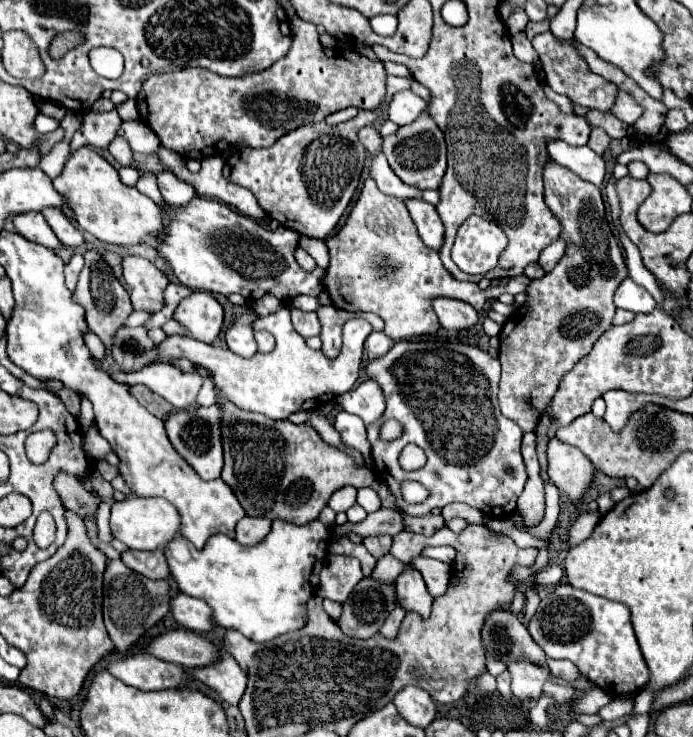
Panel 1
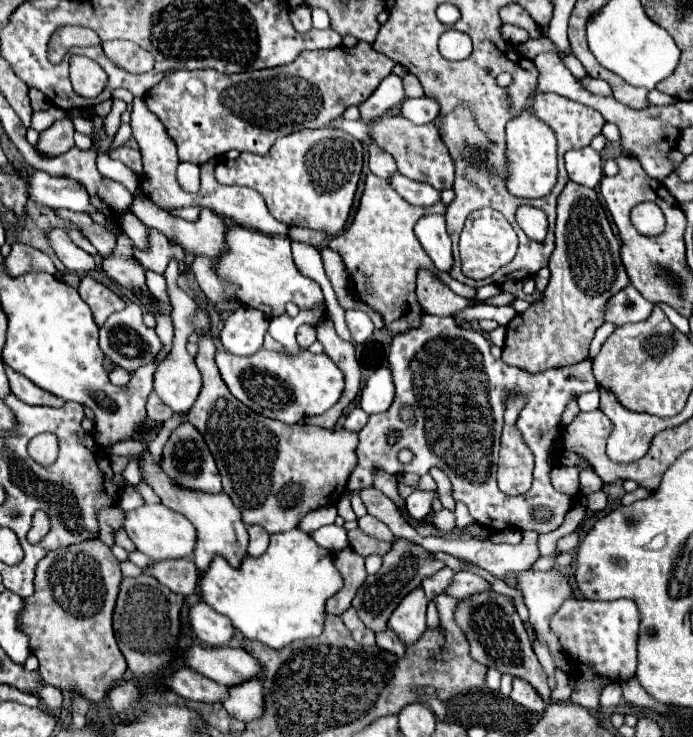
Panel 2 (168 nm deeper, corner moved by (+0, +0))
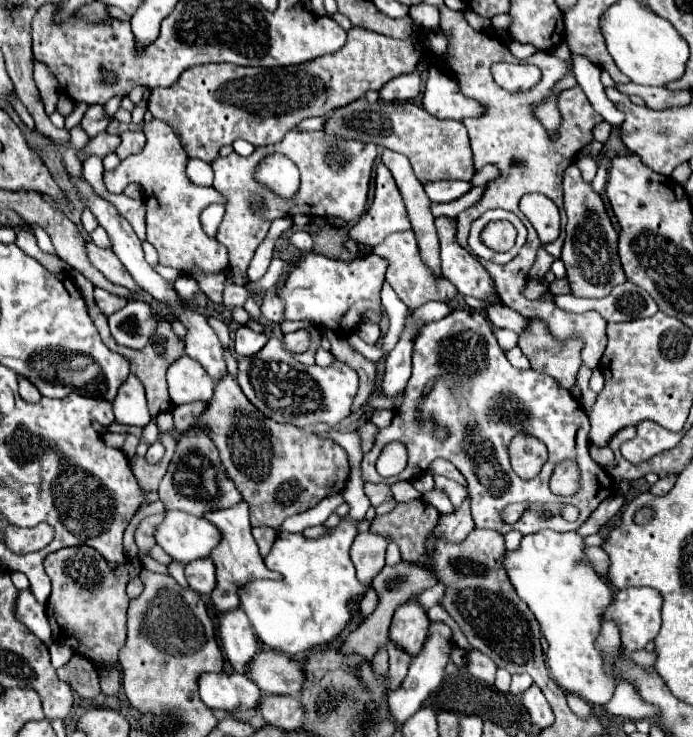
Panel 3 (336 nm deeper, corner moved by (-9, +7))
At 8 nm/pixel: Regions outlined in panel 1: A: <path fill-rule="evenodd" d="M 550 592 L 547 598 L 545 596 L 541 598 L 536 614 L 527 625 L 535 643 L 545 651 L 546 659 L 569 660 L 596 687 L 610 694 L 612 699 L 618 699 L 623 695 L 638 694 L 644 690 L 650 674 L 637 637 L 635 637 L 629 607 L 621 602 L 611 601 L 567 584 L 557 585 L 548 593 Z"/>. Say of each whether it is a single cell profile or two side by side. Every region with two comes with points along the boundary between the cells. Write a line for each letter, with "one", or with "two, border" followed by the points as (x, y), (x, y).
A: one

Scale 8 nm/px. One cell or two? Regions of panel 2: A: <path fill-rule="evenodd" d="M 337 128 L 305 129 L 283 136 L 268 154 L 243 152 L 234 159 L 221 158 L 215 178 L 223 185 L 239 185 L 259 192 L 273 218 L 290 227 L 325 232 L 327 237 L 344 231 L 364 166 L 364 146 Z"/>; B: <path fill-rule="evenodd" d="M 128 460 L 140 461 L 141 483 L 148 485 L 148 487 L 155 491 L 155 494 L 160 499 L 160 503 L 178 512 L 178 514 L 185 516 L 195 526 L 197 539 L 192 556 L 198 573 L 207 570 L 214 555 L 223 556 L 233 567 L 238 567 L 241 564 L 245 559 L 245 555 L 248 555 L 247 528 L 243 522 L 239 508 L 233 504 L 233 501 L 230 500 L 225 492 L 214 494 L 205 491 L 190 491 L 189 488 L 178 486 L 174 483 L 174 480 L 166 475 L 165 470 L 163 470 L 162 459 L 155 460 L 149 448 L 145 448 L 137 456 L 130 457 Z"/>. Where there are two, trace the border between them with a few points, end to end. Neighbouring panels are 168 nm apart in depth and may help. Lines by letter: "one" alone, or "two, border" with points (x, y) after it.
A: one
B: one

